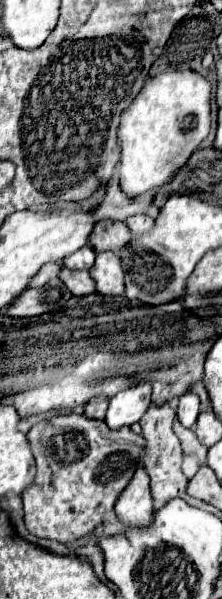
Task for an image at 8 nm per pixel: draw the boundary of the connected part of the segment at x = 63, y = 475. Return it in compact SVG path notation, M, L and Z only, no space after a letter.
M60 414L50 420L38 422L28 430L28 442L36 458L36 480L22 492L24 500L24 522L30 534L38 538L56 540L70 544L76 538L82 538L96 530L102 524L102 514L112 510L120 492L130 482L138 464L142 464L144 438L136 436L130 428L110 430L104 420L92 420L84 414Z

